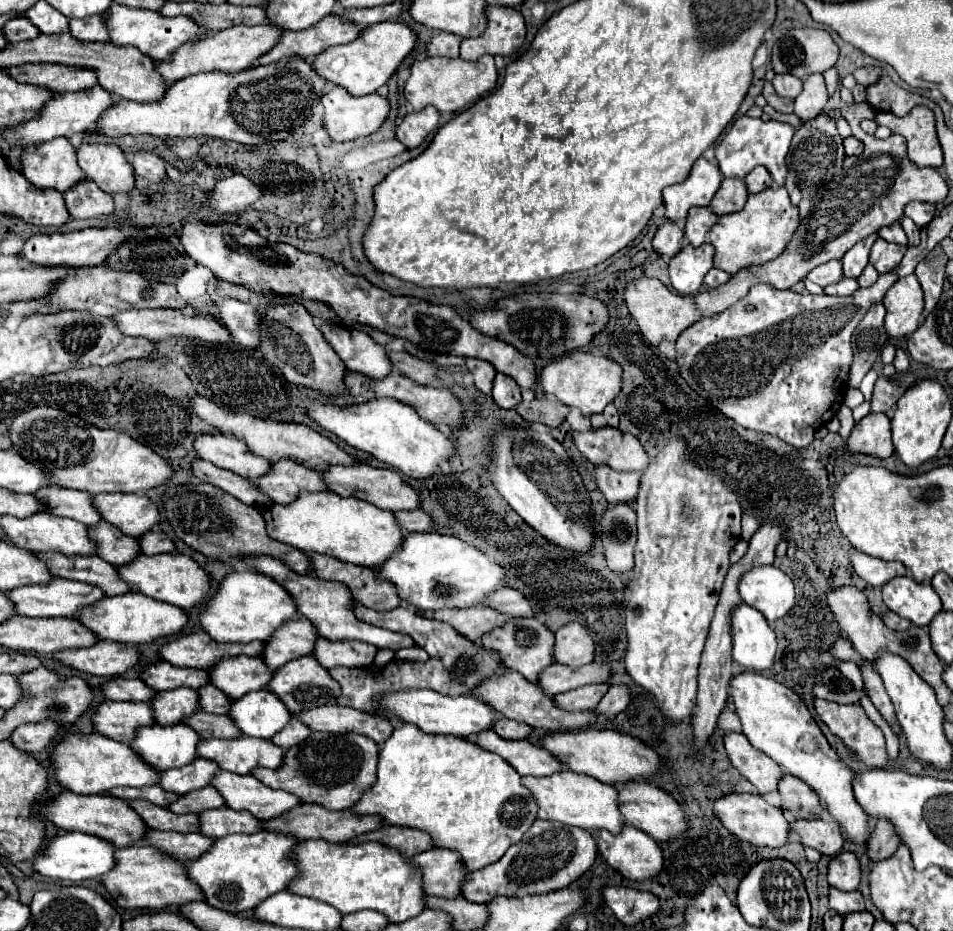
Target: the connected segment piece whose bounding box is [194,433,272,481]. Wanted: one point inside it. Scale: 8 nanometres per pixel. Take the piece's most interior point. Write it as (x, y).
(224, 451)

